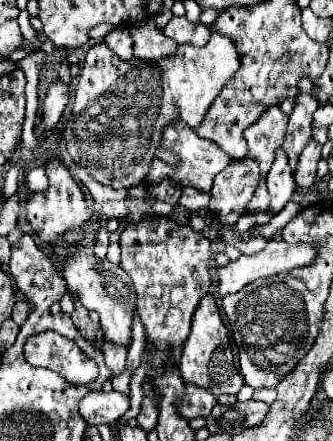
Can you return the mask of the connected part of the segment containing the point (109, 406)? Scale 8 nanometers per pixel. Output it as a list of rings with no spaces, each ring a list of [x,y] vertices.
[[[119,391],[89,393],[79,403],[79,413],[89,425],[111,425],[129,409],[129,397]]]

